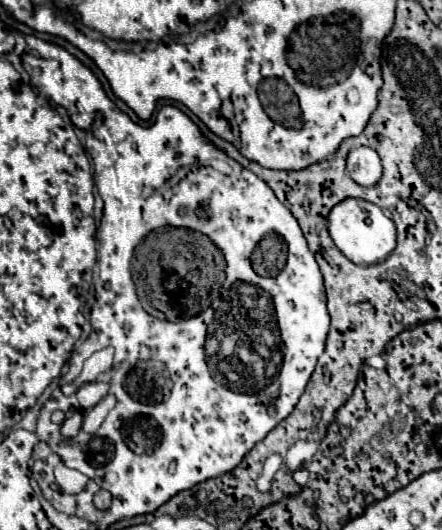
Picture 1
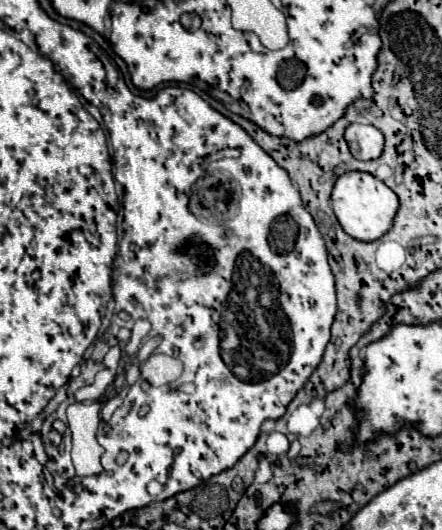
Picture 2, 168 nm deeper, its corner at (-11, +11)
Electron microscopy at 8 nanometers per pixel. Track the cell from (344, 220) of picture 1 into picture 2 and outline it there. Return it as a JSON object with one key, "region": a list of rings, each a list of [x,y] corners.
{"region":[[[356,171],[356,173],[346,173],[336,181],[332,191],[332,207],[338,217],[338,223],[350,237],[364,243],[372,243],[392,229],[394,217],[398,213],[398,197],[380,179],[372,177],[370,173]]]}

